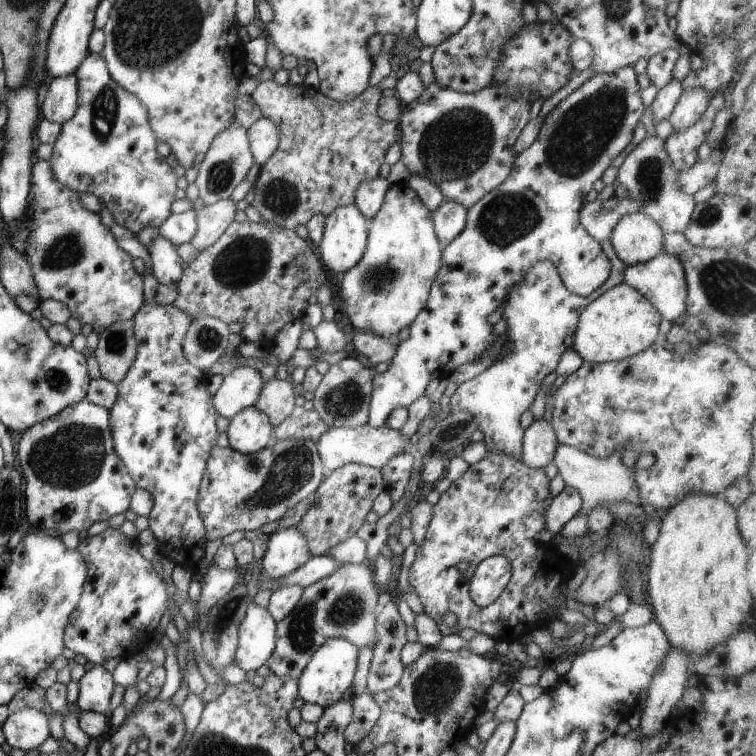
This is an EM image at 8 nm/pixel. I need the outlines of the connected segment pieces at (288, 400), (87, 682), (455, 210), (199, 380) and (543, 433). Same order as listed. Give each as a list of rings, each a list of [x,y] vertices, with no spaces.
[[[274,378],[265,383],[258,401],[253,406],[276,428],[292,414],[297,397],[298,392],[290,379],[282,381]]]
[[[94,665],[94,668],[90,668],[78,683],[80,694],[75,704],[80,707],[80,711],[105,714],[116,685],[107,668],[104,668],[104,665]]]
[[[446,201],[433,213],[434,231],[444,249],[466,227],[467,209],[459,203]]]
[[[153,273],[142,276],[145,300],[141,310],[132,319],[138,342],[137,356],[128,375],[116,385],[118,397],[110,410],[112,437],[117,456],[128,468],[136,487],[148,490],[154,498],[155,504],[148,517],[149,529],[158,541],[161,555],[191,570],[205,556],[208,542],[196,502],[210,450],[217,444],[219,431],[216,421],[220,415],[214,407],[212,396],[207,392],[208,378],[190,364],[183,354],[183,341],[192,321],[173,304],[156,305],[153,297],[160,283]]]
[[[534,418],[531,426],[524,430],[523,448],[519,460],[528,466],[528,469],[545,469],[553,462],[559,444],[551,422],[543,418]]]

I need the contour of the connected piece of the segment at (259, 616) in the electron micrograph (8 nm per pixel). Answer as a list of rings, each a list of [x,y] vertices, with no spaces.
[[[251,602],[239,627],[234,664],[246,672],[257,671],[274,653],[276,638],[277,623],[270,612]]]

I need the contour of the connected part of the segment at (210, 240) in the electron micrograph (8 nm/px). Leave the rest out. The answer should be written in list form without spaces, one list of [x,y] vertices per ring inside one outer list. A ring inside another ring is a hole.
[[[229,198],[206,205],[197,213],[197,230],[189,241],[196,252],[202,253],[220,239],[226,228],[235,221],[236,210],[236,202]]]

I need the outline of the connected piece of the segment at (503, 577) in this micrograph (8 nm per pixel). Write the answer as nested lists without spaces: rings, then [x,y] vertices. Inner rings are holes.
[[[501,555],[486,558],[474,572],[469,585],[471,600],[481,608],[497,601],[511,580],[511,563]]]

